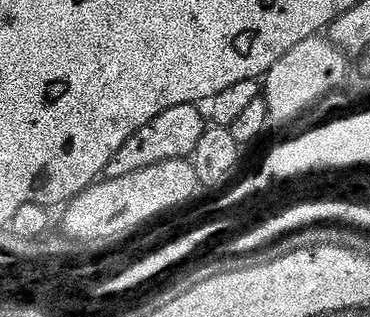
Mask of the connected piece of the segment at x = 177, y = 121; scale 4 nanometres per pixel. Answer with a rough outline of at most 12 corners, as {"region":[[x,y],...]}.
{"region":[[178,104],[118,148],[107,177],[191,159],[206,129]]}

